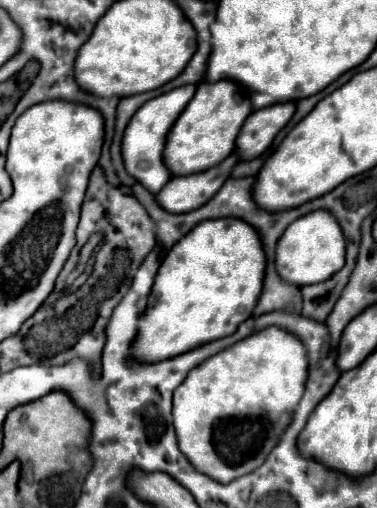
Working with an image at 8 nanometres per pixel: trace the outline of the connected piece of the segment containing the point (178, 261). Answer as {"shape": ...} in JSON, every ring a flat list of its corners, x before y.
{"shape":[[220,218,220,220,202,220,196,224,188,236,178,240,170,252,164,256,158,276,154,280,152,294,148,298,148,308,138,324,138,336,132,344,130,354,140,362,160,362,184,354,204,342,218,340,236,332,238,324,252,316,258,296,262,294,262,282,266,272,266,252,262,246,260,232,240,220,240,218]]}

